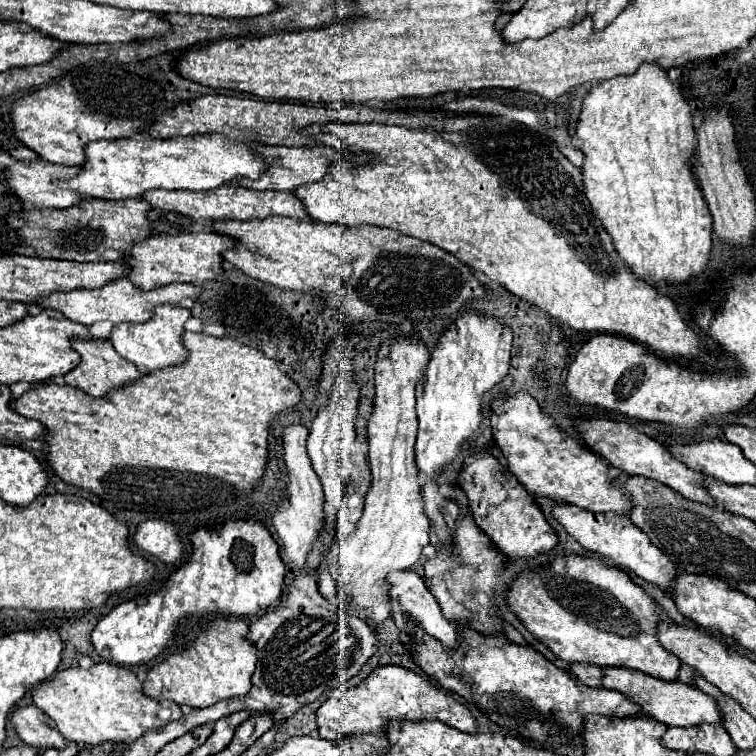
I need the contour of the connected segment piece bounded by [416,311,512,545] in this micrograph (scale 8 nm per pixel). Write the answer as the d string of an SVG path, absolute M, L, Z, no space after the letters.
M476 311L460 315L440 337L438 345L430 353L430 361L416 389L416 411L418 411L418 441L416 441L416 463L420 473L426 475L422 487L424 511L430 517L432 527L438 533L440 545L450 545L450 533L440 513L444 497L438 491L438 473L460 453L464 441L474 439L476 429L482 421L480 399L508 373L508 357L512 349L512 331L496 317L478 315Z

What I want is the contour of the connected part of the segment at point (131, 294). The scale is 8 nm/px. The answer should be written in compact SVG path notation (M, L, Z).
M122 277L122 279L114 279L112 283L100 287L100 289L78 289L78 291L60 291L58 295L48 295L46 299L42 299L42 303L38 303L40 309L54 309L60 311L62 315L66 315L70 321L78 321L82 325L92 325L98 321L110 321L110 323L144 323L152 317L152 309L162 305L162 303L172 303L178 305L184 297L196 299L196 295L202 289L190 283L182 283L182 285L166 285L166 287L158 287L152 291L140 291L136 289L130 279Z

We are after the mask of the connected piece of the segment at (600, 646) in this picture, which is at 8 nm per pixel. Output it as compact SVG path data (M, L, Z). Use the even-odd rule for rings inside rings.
M568 553L556 557L550 565L540 565L532 571L522 571L510 583L510 591L506 597L512 613L522 621L522 625L556 657L566 663L592 663L598 667L630 667L638 669L646 675L674 681L678 677L680 661L668 653L656 639L658 621L662 619L662 607L638 587L628 573L622 569L604 565L604 561L594 557L580 557L576 553Z

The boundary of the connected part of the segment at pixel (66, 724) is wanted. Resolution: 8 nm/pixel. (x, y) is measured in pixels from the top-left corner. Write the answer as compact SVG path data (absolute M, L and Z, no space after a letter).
M96 663L88 669L68 667L58 671L50 681L32 689L32 701L40 707L56 725L56 729L74 743L100 745L104 741L132 743L148 729L164 727L170 721L182 717L180 707L174 701L156 701L142 693L142 681L120 665Z

